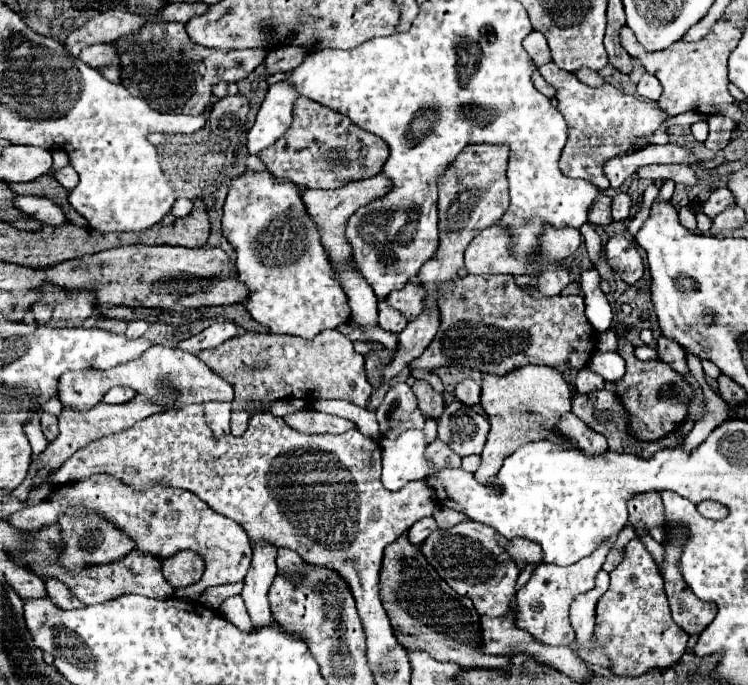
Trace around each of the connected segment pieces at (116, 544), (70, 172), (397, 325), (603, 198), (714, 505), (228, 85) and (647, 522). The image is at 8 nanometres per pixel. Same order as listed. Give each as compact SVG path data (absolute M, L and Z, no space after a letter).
M74 506L68 508L60 520L58 520L60 528L62 528L62 538L66 544L64 554L60 556L60 562L68 568L68 570L78 570L82 566L90 566L90 564L106 564L106 562L114 562L116 558L126 556L130 550L134 550L136 542L132 538L128 538L120 528L116 528L112 522L108 522L106 518L102 518L98 512L94 510L86 510L82 506Z
M70 164L64 166L64 168L60 168L60 170L54 170L52 176L54 176L64 188L68 188L68 190L76 188L76 184L78 184L78 174L76 174L76 170L74 170Z
M382 300L382 302L378 302L378 326L386 332L400 334L406 328L406 318L398 310L390 308L386 304L386 300Z
M598 194L596 202L590 208L588 222L596 224L596 226L608 226L608 224L614 222L614 218L612 218L612 198L610 196Z
M714 500L700 502L698 512L702 512L702 516L712 518L712 520L724 520L728 516L728 508L724 504L720 504L720 502L714 502Z
M220 82L220 84L216 84L216 86L212 88L212 94L214 94L216 98L234 96L234 94L238 94L238 86L232 84L232 82Z
M644 492L630 496L628 512L630 512L630 522L634 522L638 530L646 530L646 532L652 526L662 526L666 520L664 504L658 492Z

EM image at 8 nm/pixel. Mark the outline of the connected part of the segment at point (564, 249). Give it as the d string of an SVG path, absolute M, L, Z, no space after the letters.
M548 224L540 236L538 254L544 262L564 260L578 250L580 242L582 242L580 230L576 230L576 228L552 228Z

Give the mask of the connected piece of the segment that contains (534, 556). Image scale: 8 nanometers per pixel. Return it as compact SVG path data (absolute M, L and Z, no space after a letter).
M516 538L506 544L506 550L508 550L510 558L514 558L514 562L520 566L520 570L524 570L526 566L542 564L544 554L542 554L542 548L538 546L538 542Z

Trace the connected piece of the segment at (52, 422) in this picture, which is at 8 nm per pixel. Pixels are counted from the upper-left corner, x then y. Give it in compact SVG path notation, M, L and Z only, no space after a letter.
M42 412L40 422L42 422L42 432L44 432L44 436L46 436L48 440L54 440L54 438L58 436L58 418L52 416L52 414L48 414L48 412Z

